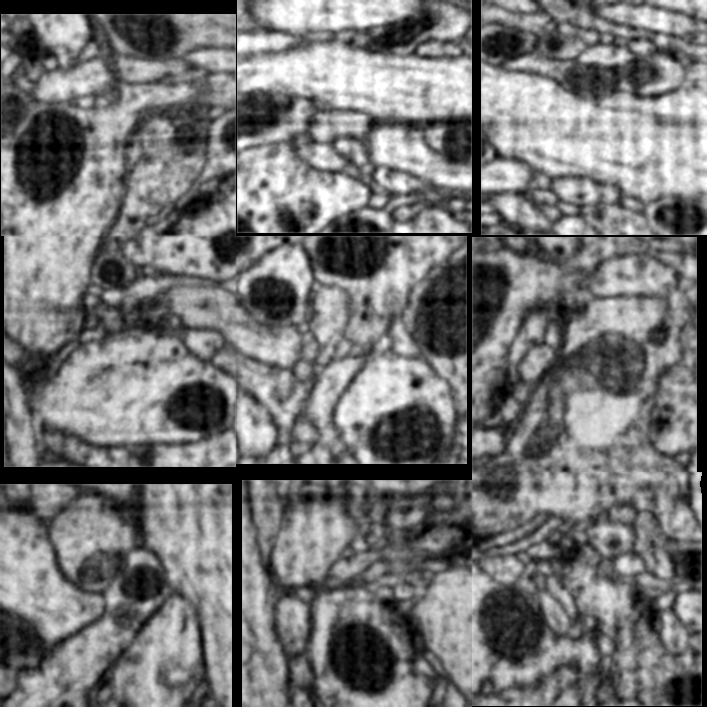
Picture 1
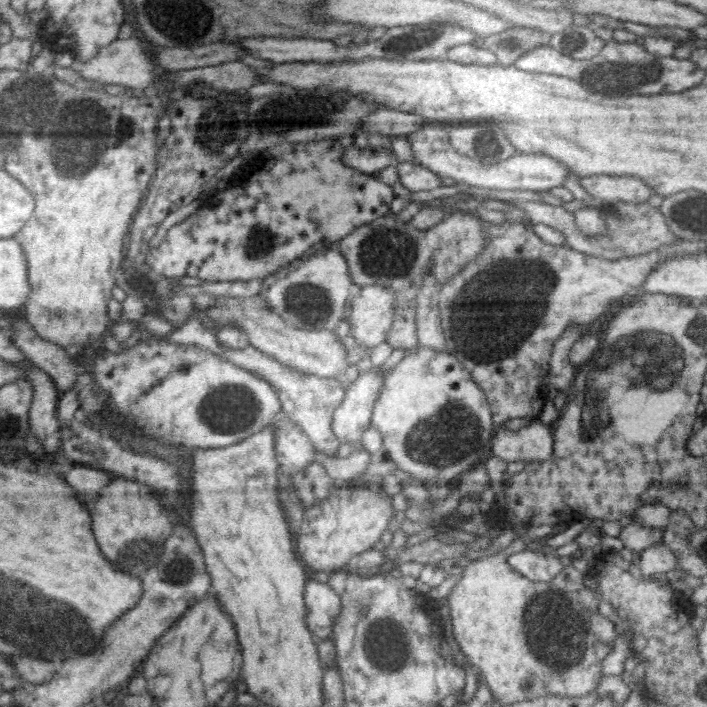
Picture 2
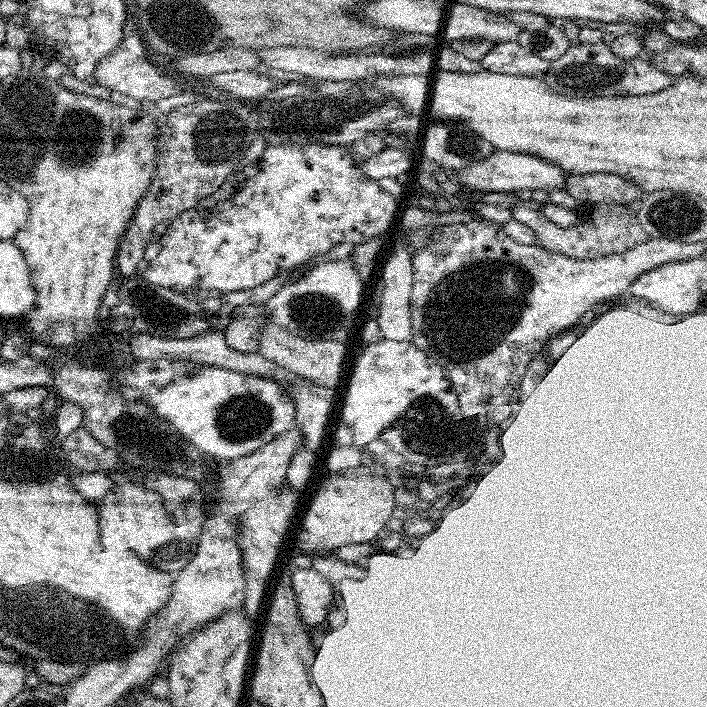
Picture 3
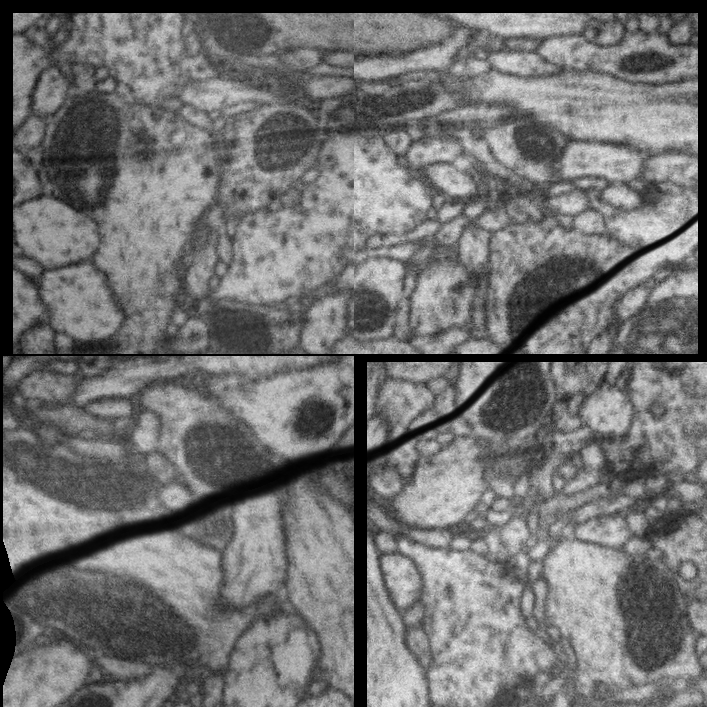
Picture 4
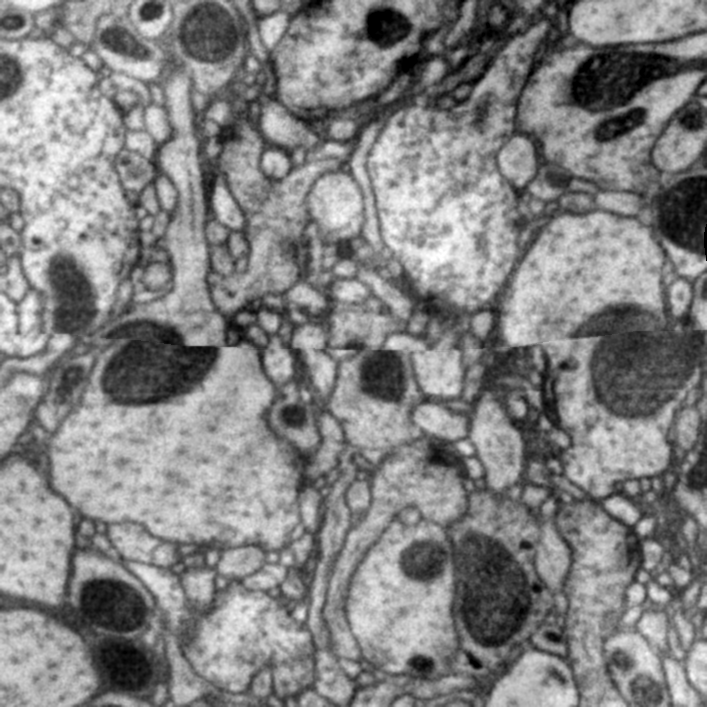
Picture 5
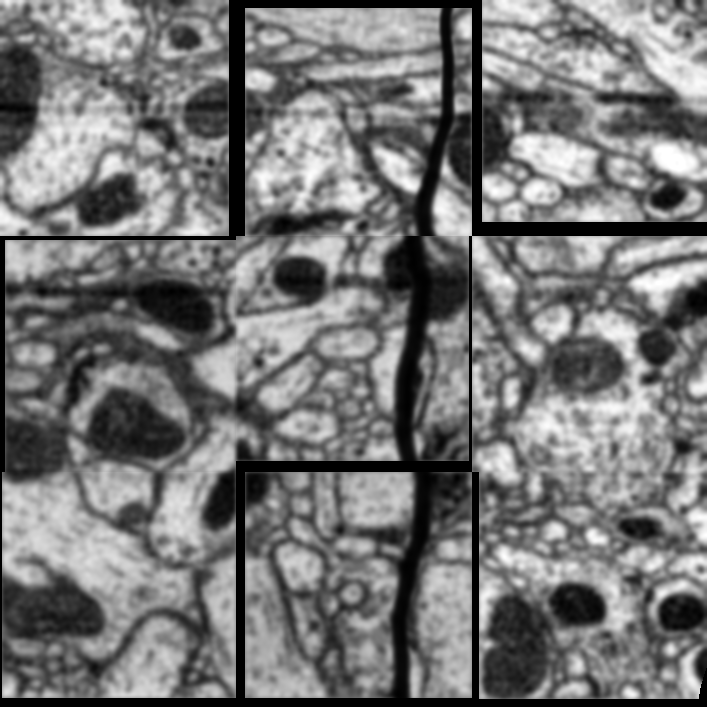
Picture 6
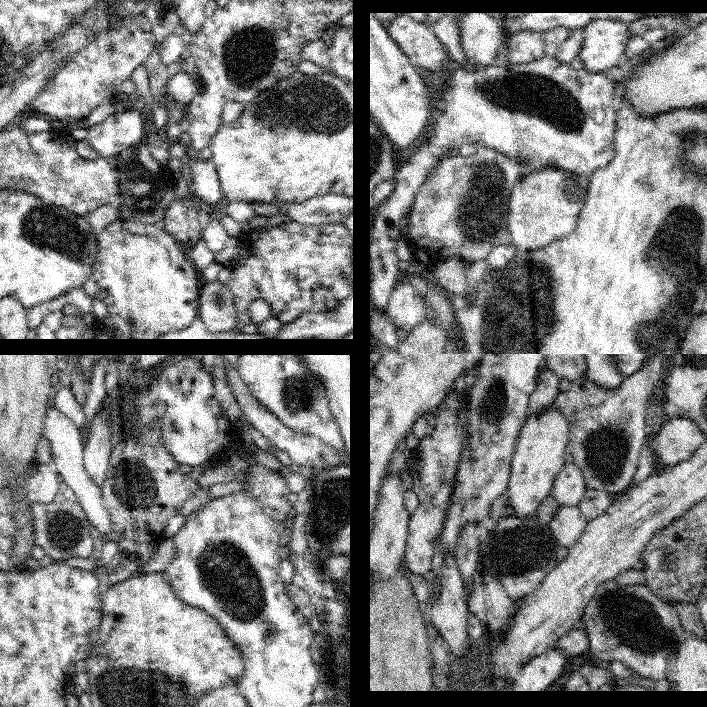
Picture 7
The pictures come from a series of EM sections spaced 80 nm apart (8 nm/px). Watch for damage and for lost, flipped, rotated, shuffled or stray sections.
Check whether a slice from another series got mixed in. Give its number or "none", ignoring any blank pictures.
5

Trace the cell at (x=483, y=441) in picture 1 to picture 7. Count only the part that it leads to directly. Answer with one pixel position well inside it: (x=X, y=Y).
(x=121, y=130)

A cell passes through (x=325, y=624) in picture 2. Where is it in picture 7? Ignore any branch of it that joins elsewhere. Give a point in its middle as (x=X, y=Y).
(x=604, y=41)

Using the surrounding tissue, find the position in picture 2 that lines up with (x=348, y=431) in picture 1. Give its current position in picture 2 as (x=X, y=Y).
(x=384, y=436)

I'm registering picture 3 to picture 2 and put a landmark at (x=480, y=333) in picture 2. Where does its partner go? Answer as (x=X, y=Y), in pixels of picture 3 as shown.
(x=453, y=332)

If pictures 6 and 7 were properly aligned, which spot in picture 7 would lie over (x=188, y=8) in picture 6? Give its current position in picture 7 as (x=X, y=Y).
(x=34, y=527)

